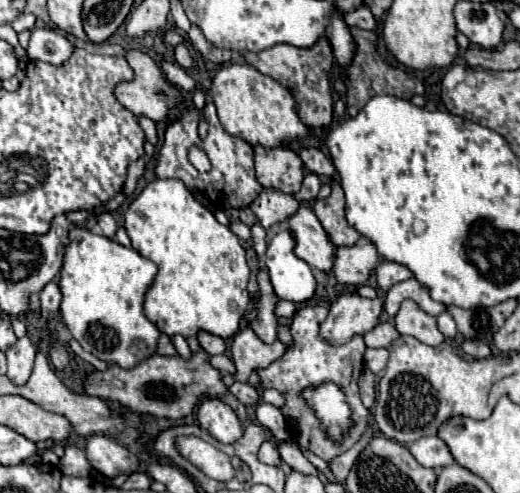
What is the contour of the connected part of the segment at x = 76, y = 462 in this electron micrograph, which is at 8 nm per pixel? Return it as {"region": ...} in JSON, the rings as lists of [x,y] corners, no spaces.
{"region":[[[65,447],[65,455],[59,461],[59,469],[63,475],[75,475],[75,477],[93,475],[93,467],[89,465],[85,453],[77,447]]]}

